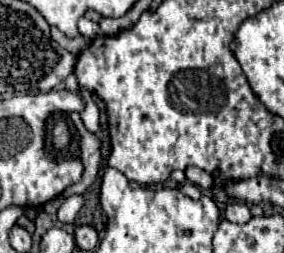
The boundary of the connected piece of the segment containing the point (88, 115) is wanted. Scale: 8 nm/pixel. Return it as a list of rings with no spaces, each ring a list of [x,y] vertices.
[[[76,89],[80,95],[82,95],[82,99],[85,102],[85,107],[80,112],[81,119],[89,132],[94,133],[95,131],[100,130],[99,124],[99,115],[100,111],[96,104],[94,104],[92,100],[92,95],[86,91],[86,89]]]

